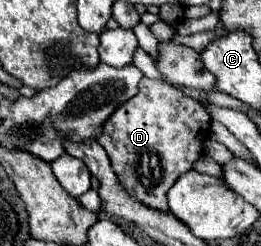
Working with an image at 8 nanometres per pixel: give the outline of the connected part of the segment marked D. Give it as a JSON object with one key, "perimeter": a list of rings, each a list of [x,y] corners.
{"perimeter":[[[143,78],[139,92],[121,104],[103,124],[97,142],[105,148],[113,170],[119,170],[119,184],[125,192],[153,210],[169,210],[167,190],[175,180],[193,168],[193,162],[203,152],[205,134],[211,122],[203,104],[187,98],[181,90]]]}

